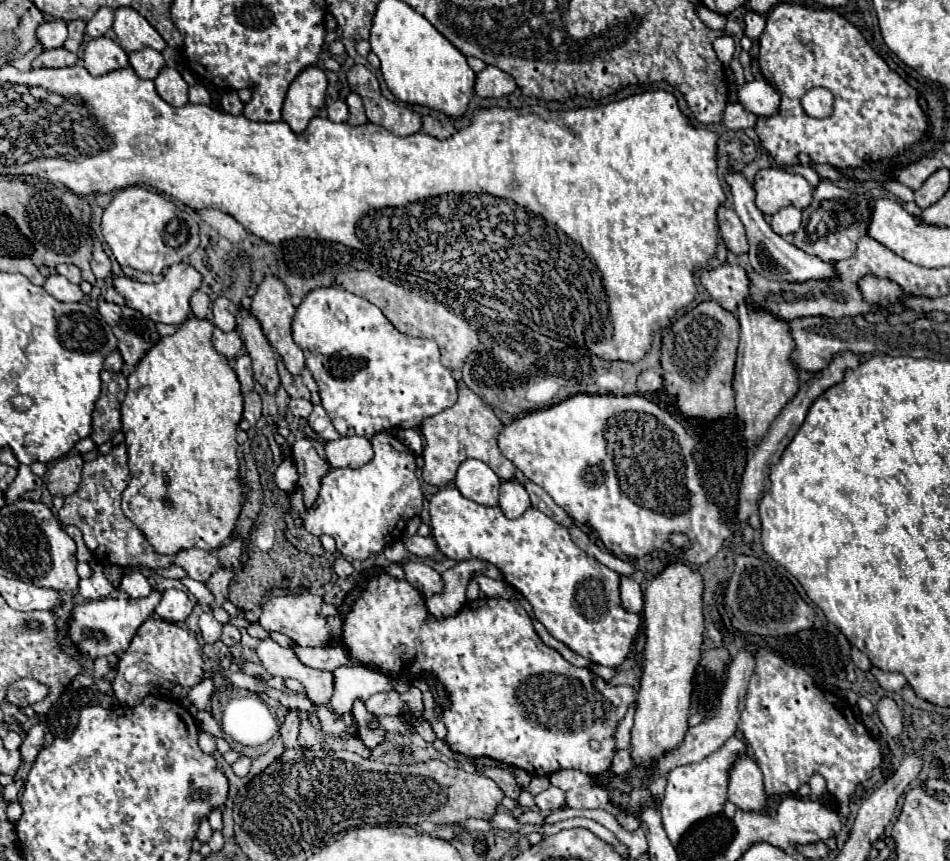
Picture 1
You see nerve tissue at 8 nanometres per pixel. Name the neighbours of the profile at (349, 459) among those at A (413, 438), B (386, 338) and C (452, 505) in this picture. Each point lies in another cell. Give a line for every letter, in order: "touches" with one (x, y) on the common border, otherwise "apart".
A: apart
B: touches (356, 434)
C: apart

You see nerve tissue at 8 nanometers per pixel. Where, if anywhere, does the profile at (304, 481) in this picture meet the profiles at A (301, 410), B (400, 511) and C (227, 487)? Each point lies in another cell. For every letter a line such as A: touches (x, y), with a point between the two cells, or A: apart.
A: apart
B: touches (319, 488)
C: apart

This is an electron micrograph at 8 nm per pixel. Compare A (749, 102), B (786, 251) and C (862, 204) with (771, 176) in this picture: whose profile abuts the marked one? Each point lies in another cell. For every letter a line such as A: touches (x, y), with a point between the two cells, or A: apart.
A: apart
B: touches (754, 200)
C: touches (811, 200)

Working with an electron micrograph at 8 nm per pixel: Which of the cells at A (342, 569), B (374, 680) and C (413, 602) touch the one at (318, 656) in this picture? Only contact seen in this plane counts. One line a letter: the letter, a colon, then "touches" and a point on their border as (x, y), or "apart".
A: apart
B: touches (346, 666)
C: touches (349, 652)

